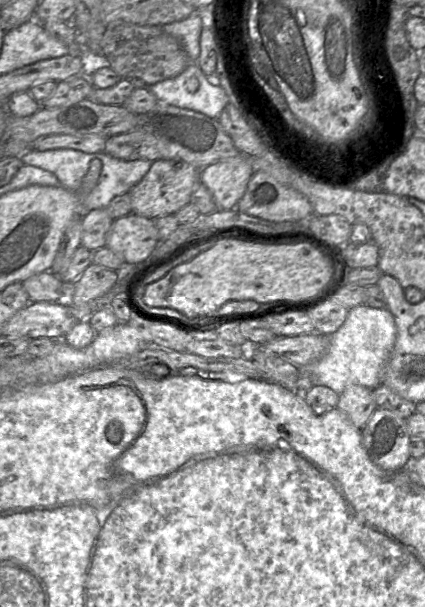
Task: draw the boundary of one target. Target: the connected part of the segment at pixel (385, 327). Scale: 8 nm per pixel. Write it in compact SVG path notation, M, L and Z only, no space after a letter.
M365 304L349 309L342 326L328 336L327 352L310 365L313 386L327 386L341 394L351 385L360 385L371 390L382 385L396 334L395 320L388 309L371 308Z

